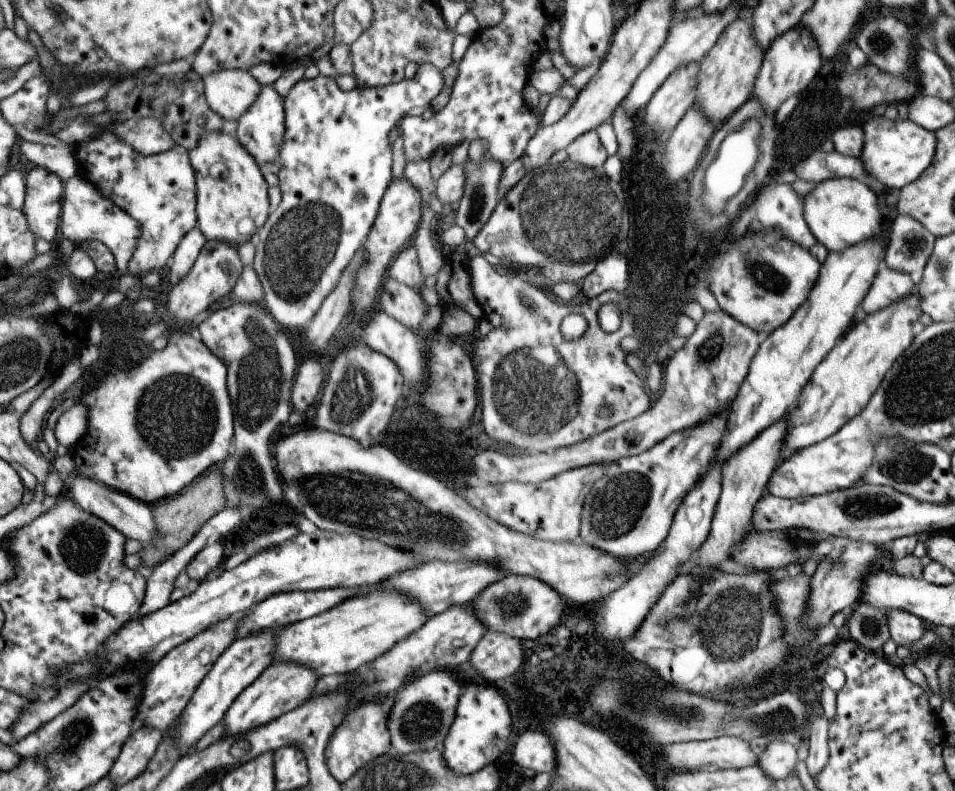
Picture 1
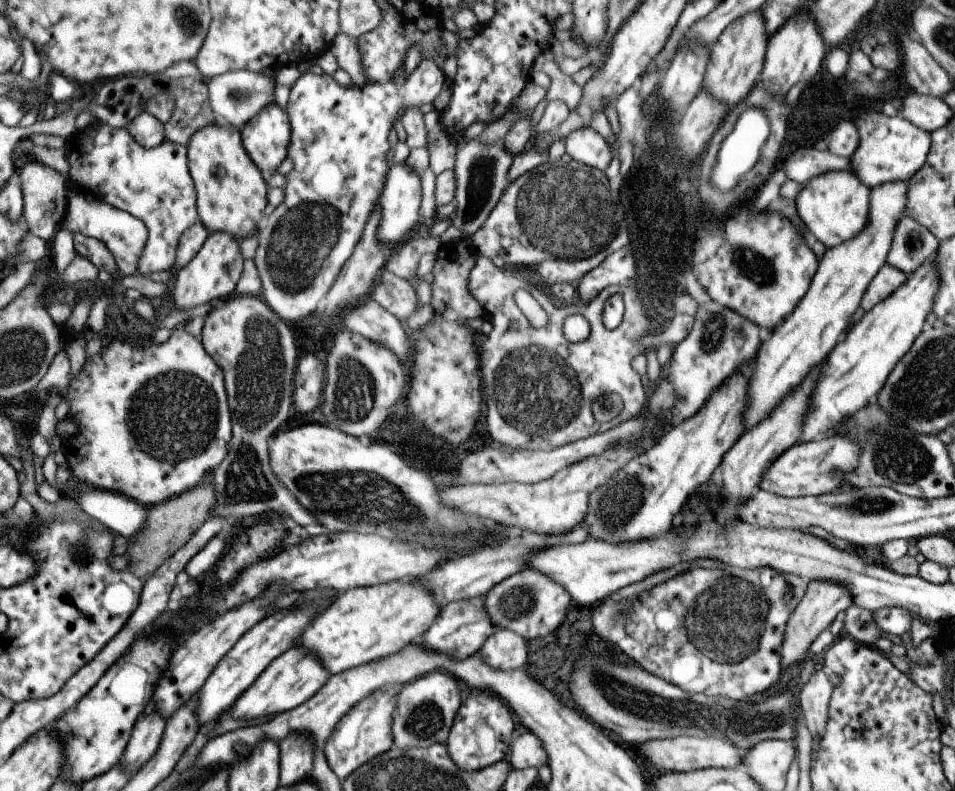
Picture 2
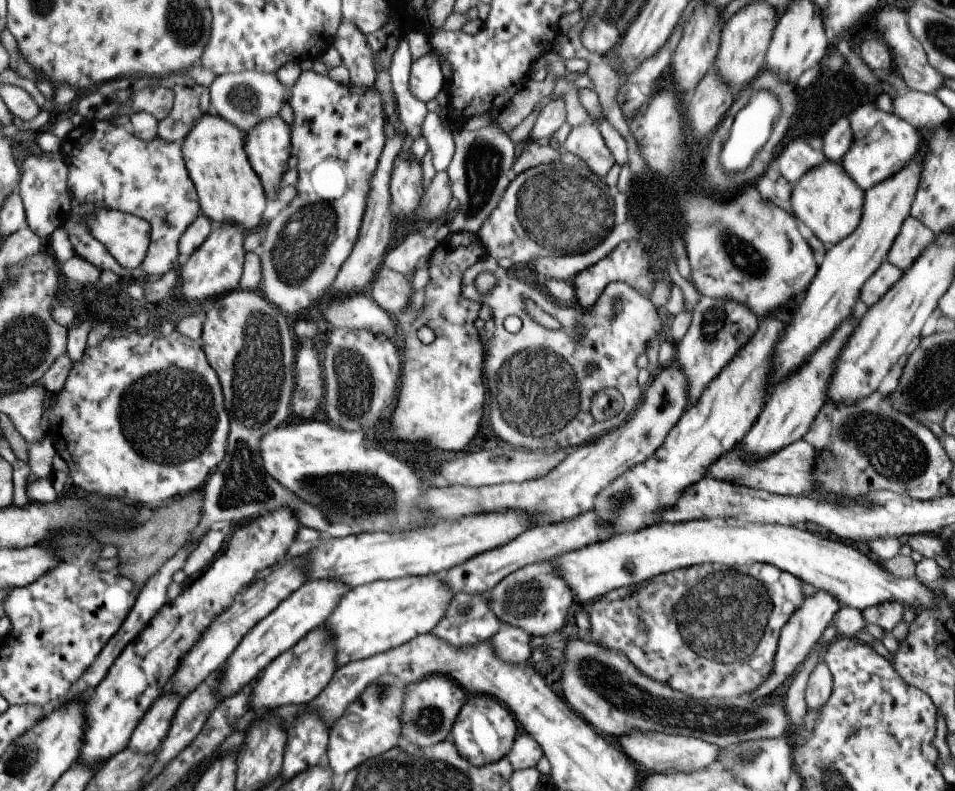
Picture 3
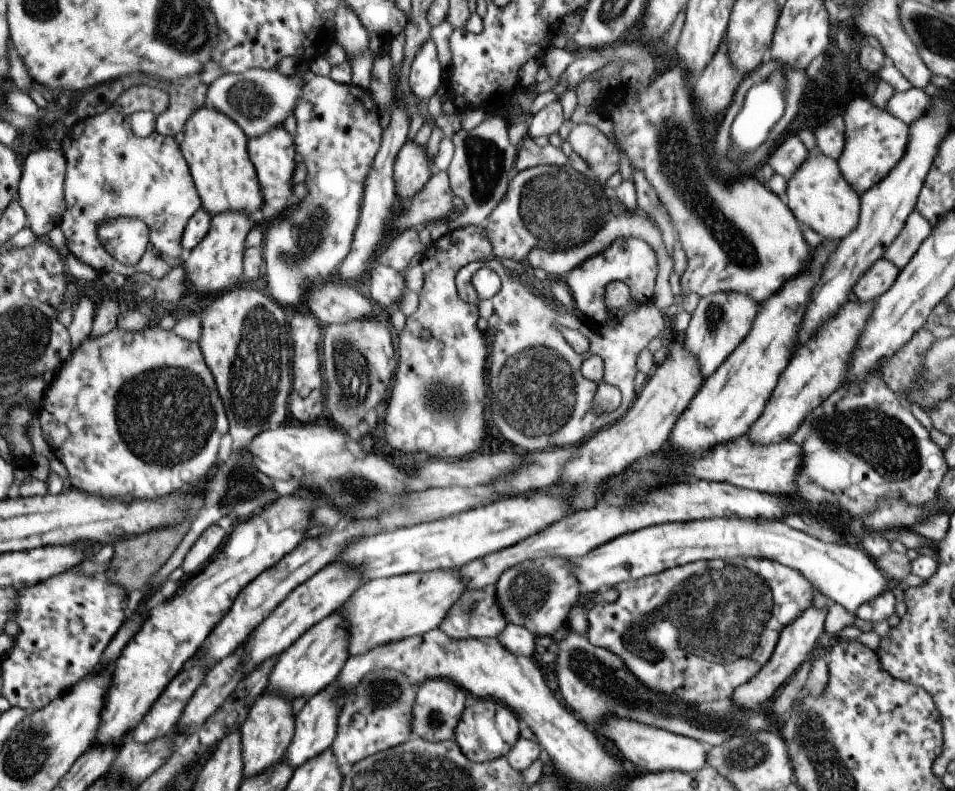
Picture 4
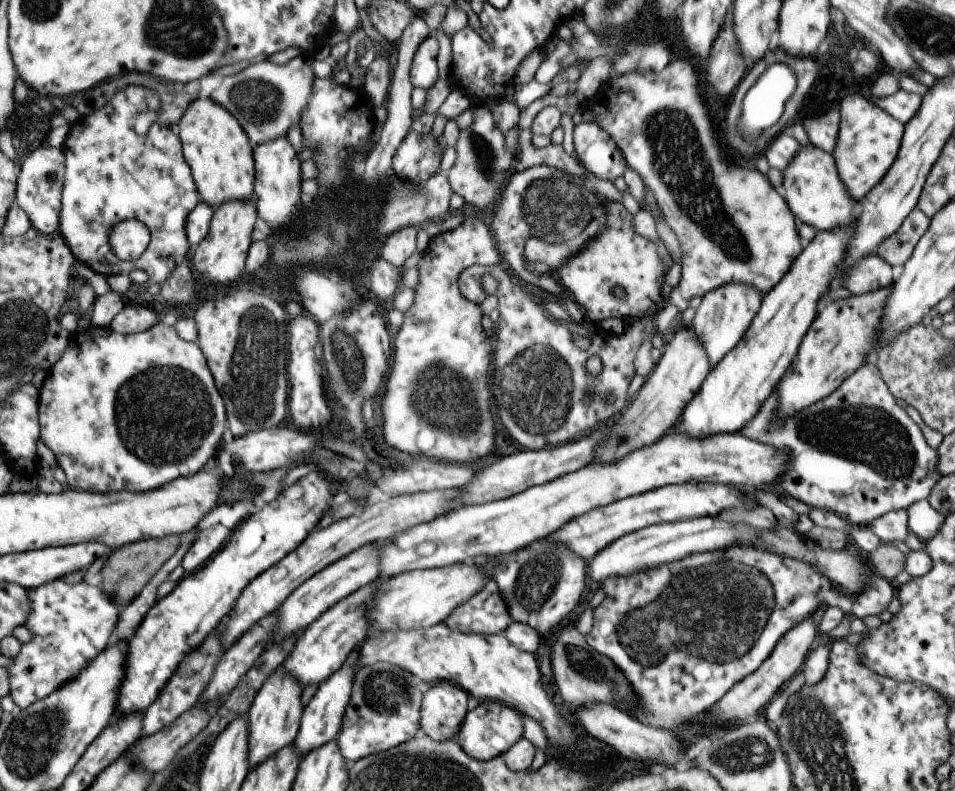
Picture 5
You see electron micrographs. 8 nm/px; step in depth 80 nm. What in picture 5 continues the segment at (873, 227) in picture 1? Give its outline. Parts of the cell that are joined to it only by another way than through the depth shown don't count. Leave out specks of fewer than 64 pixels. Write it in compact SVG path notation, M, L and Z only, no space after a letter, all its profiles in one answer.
M811 143L800 145L800 149L789 159L782 170L783 196L787 208L793 213L795 220L813 226L815 230L831 230L855 220L859 204L845 190L838 177L834 158L824 150Z

